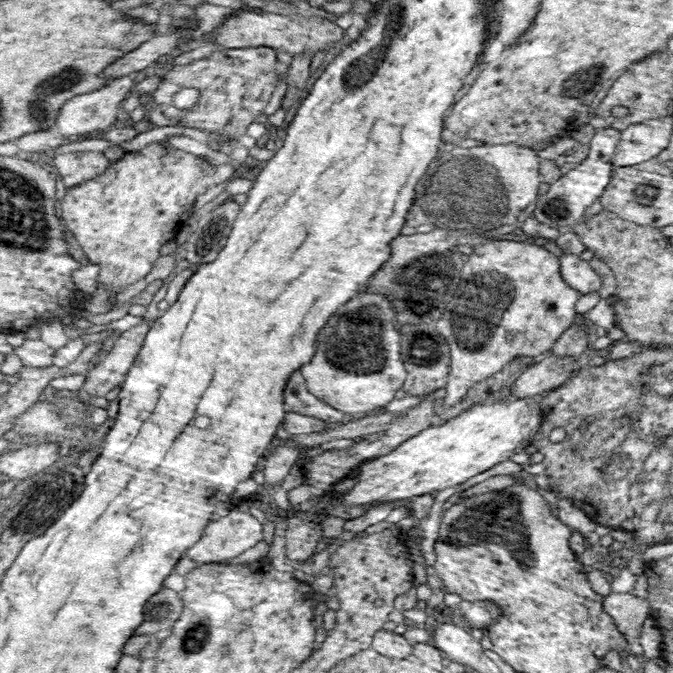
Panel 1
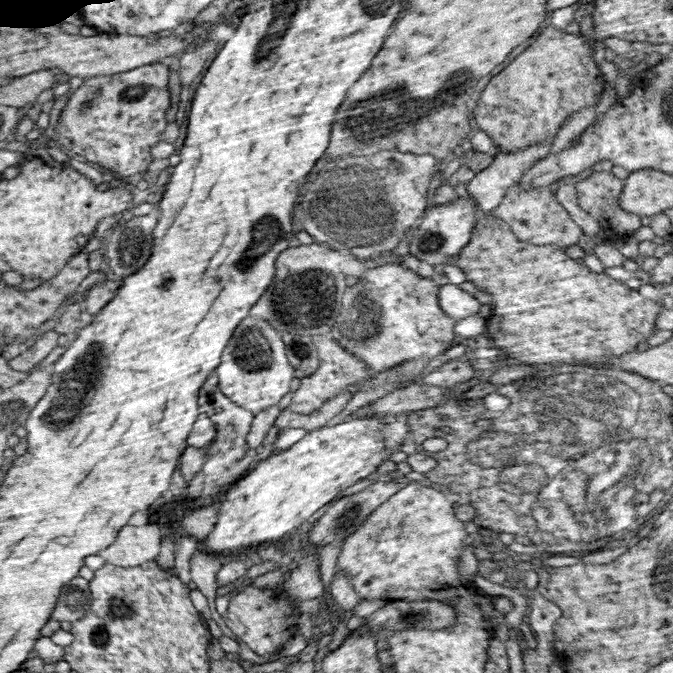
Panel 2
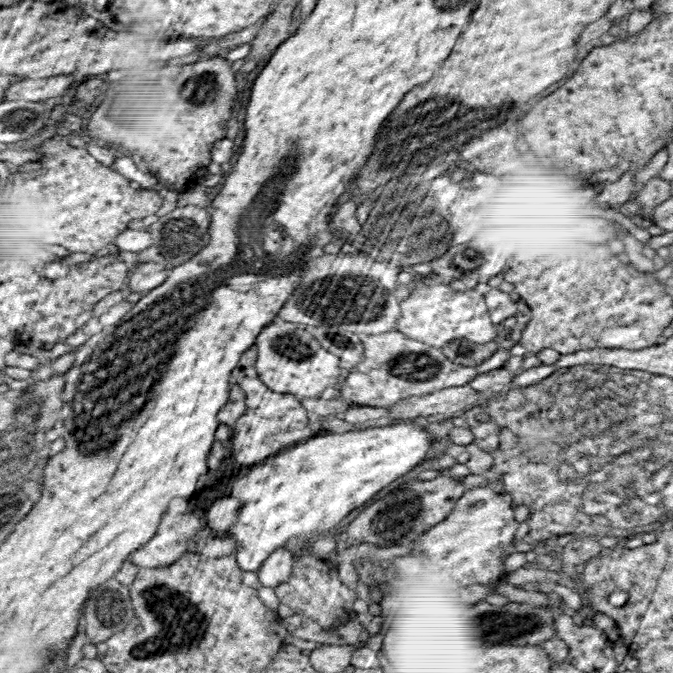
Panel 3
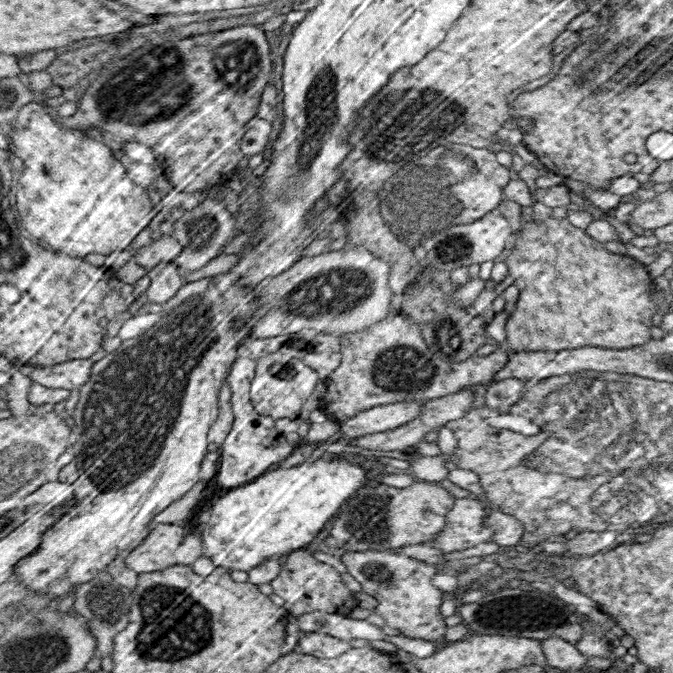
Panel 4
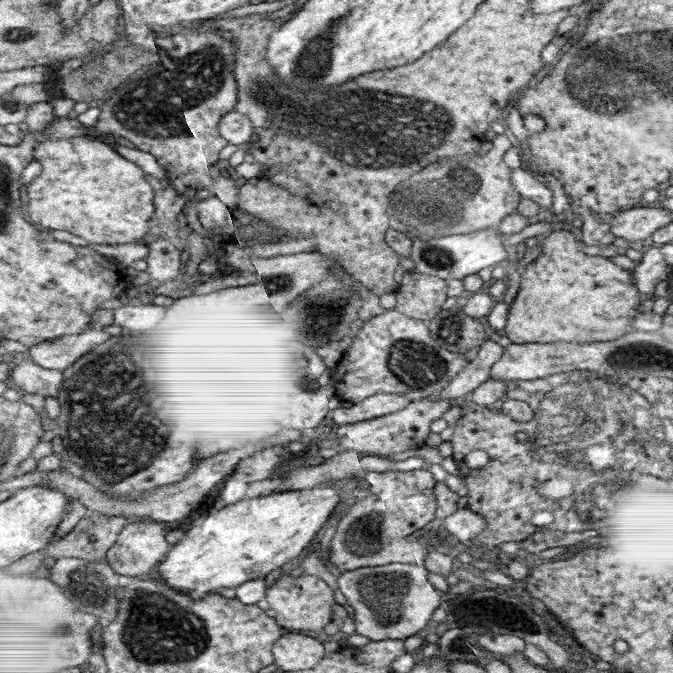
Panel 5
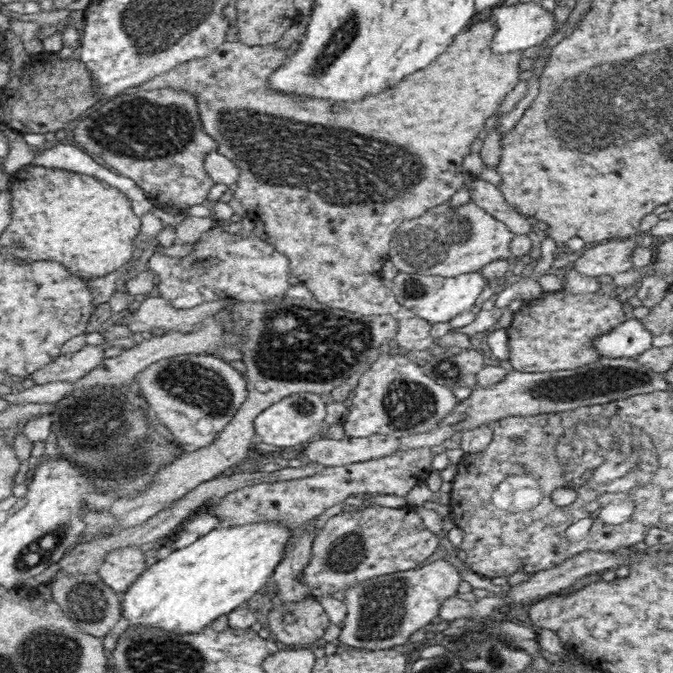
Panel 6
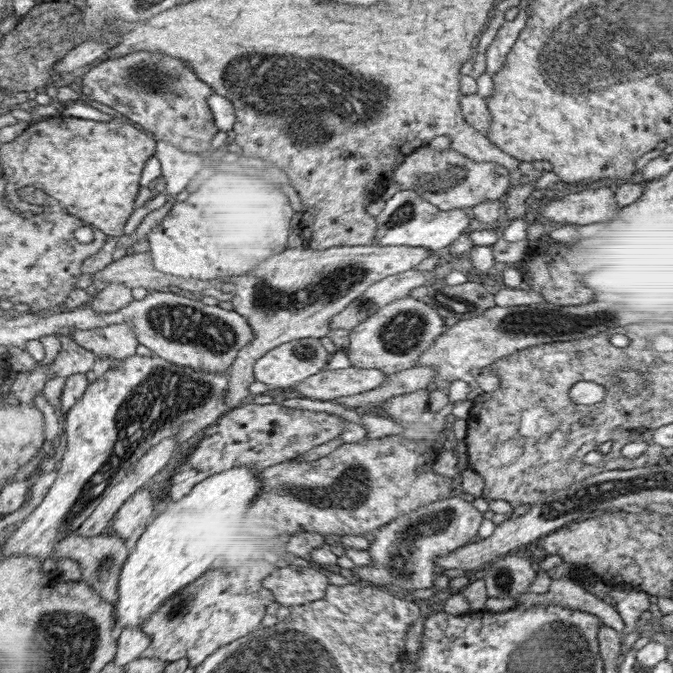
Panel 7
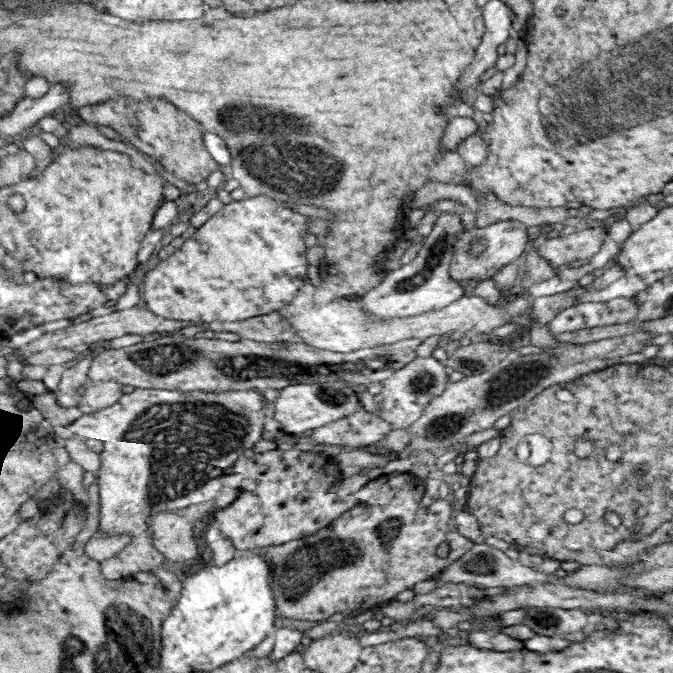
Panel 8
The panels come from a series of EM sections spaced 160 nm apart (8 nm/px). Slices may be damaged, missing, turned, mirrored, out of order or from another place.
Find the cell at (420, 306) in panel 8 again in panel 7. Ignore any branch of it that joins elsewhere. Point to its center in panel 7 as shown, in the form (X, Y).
(405, 220)

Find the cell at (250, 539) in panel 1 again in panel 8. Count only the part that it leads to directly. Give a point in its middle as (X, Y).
(172, 535)

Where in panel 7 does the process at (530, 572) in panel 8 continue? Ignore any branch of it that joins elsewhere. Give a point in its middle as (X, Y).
(405, 555)

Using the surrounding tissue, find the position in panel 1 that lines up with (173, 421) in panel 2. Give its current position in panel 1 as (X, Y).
(255, 411)

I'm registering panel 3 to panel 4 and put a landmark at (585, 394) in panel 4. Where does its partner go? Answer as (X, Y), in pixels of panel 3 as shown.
(579, 390)

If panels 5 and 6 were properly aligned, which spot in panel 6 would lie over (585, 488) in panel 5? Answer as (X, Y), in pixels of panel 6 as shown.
(590, 515)

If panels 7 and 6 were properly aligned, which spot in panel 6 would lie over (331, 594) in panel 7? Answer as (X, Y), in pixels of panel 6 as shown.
(316, 666)

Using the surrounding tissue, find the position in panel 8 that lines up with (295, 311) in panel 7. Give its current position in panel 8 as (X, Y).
(318, 350)

